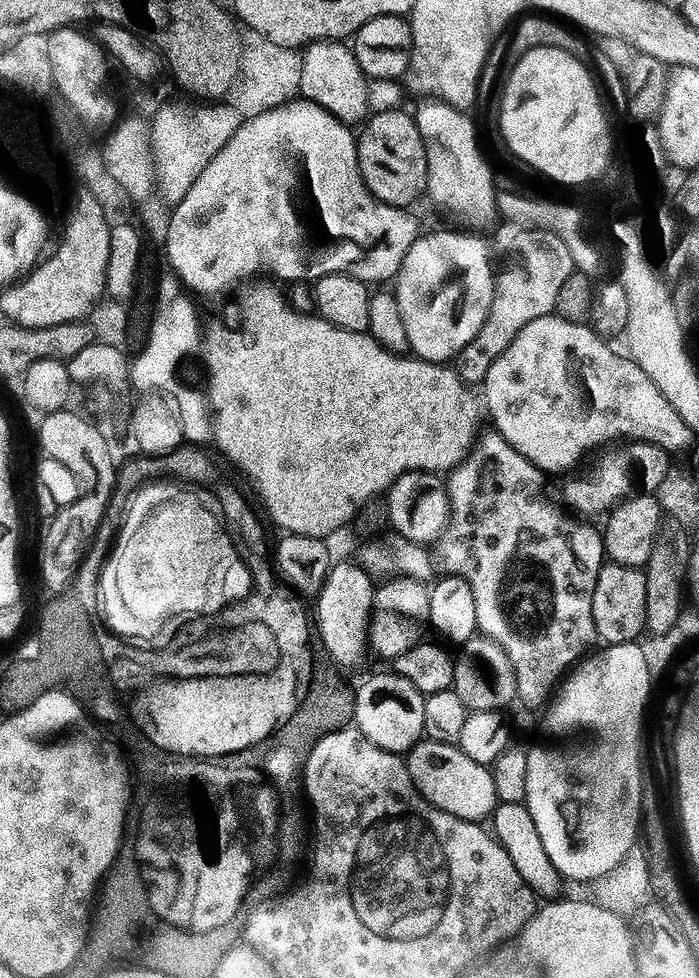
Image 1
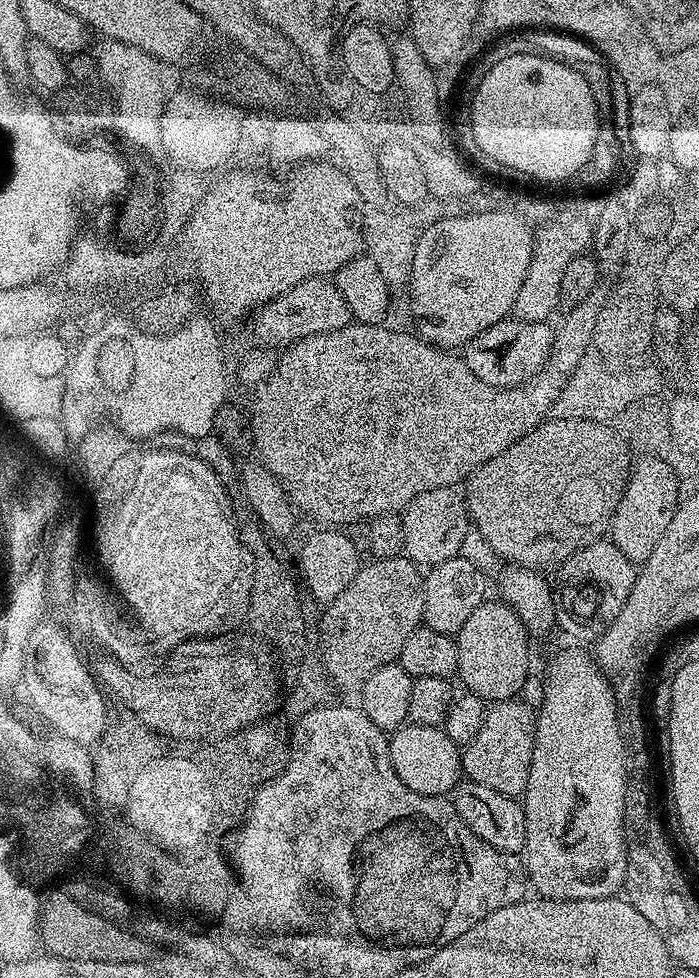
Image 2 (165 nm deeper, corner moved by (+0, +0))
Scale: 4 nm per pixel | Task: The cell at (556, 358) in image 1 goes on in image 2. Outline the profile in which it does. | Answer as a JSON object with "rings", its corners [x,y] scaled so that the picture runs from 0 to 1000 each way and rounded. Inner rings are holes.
{"rings":[[[737,325],[714,327],[662,353],[661,363],[667,374],[672,374],[672,378],[690,387],[690,391],[701,391],[701,395],[734,397],[737,393],[747,393],[771,379],[790,359],[793,339],[784,333],[778,329],[753,329]]]}

